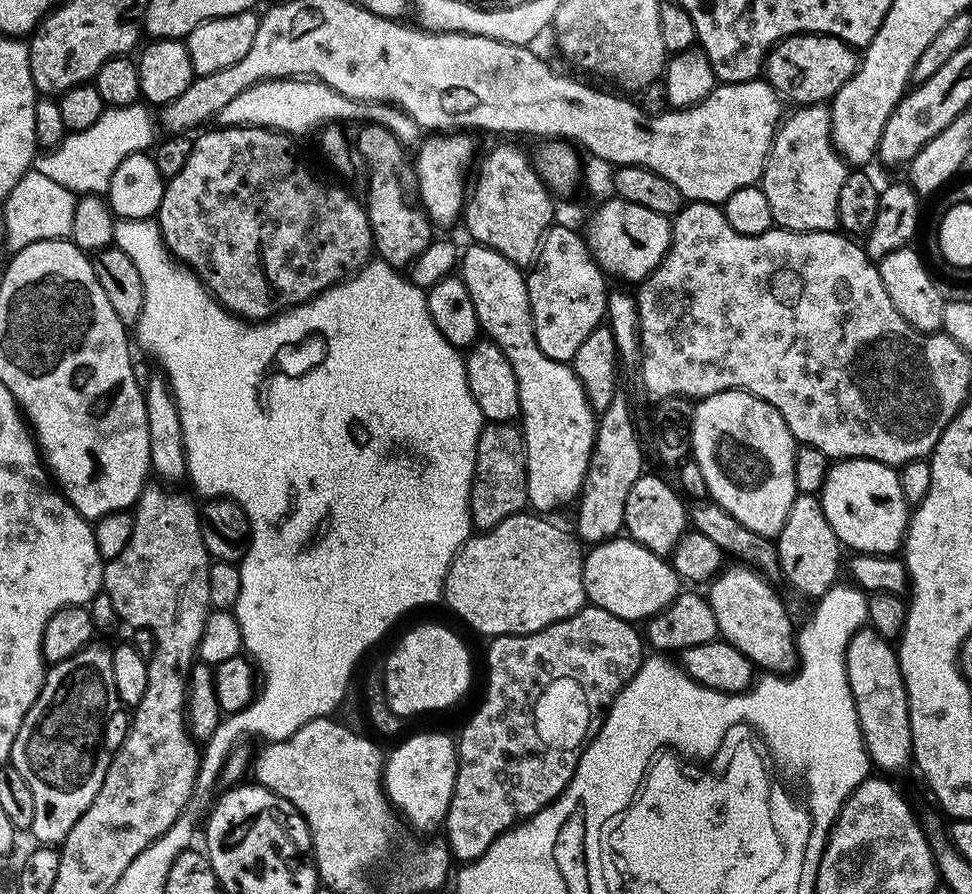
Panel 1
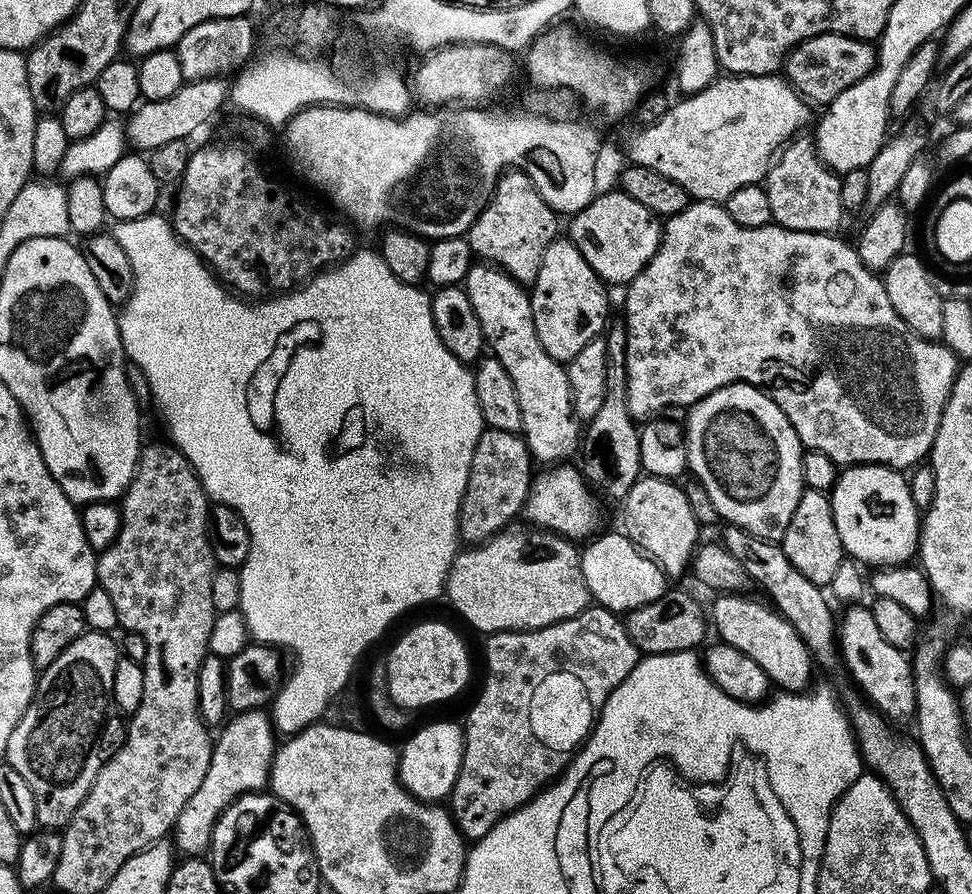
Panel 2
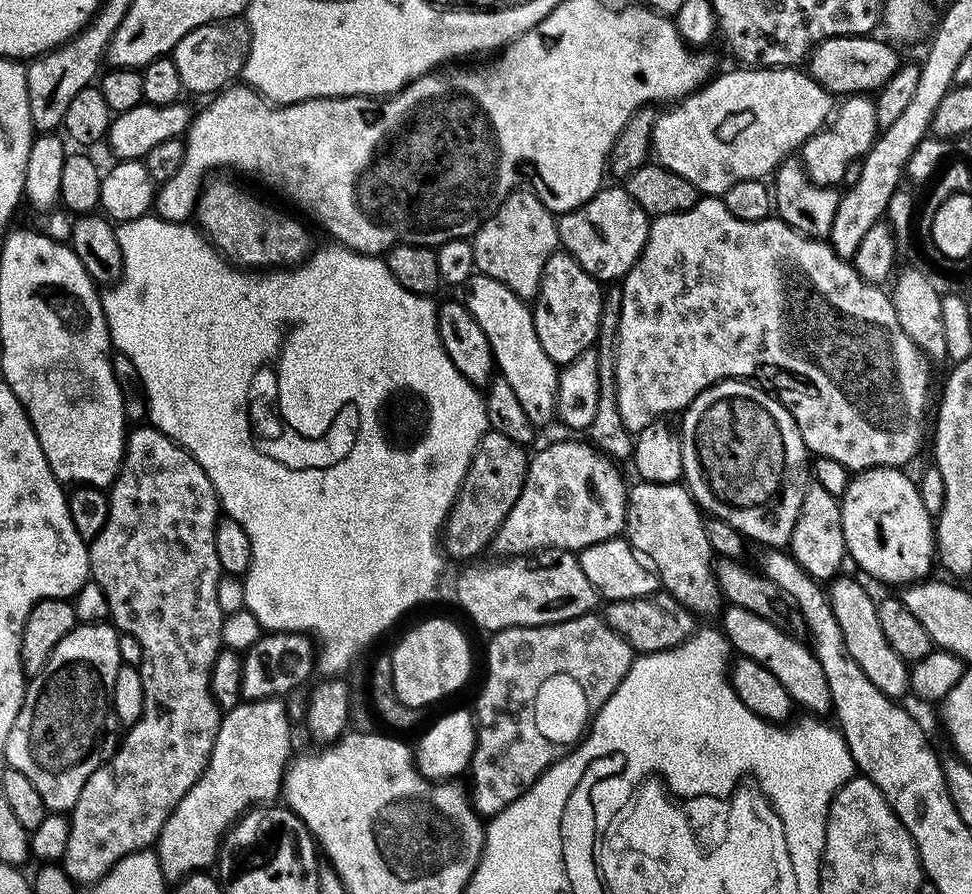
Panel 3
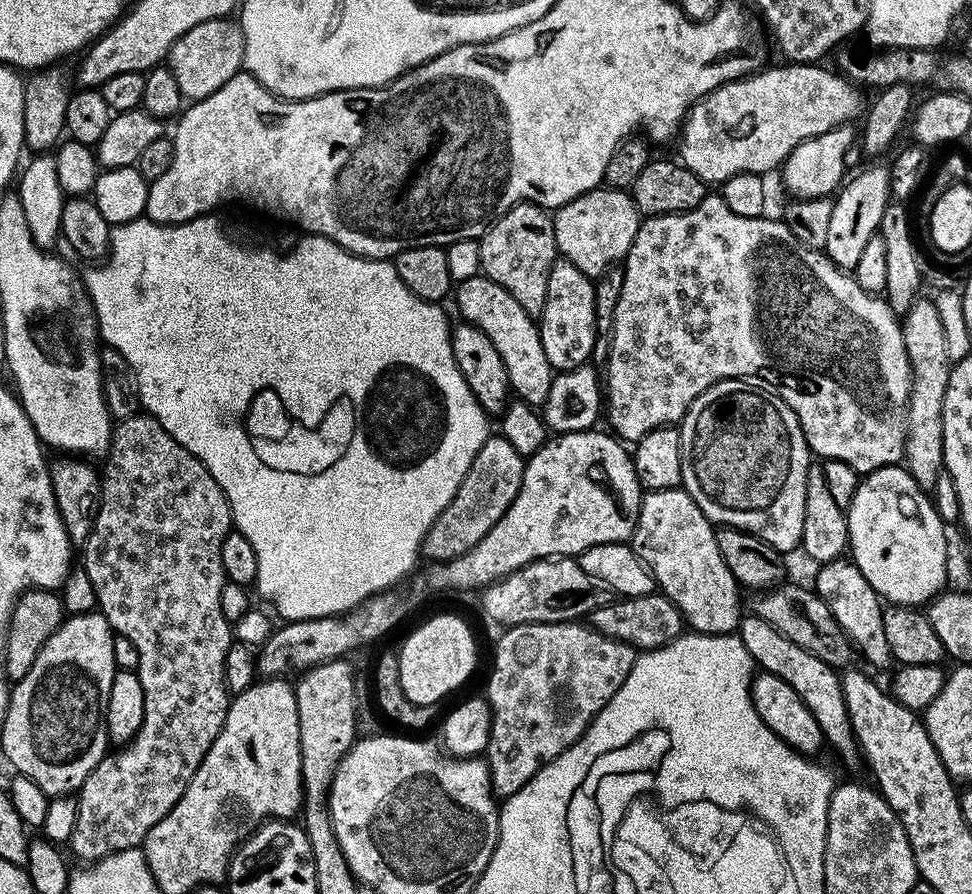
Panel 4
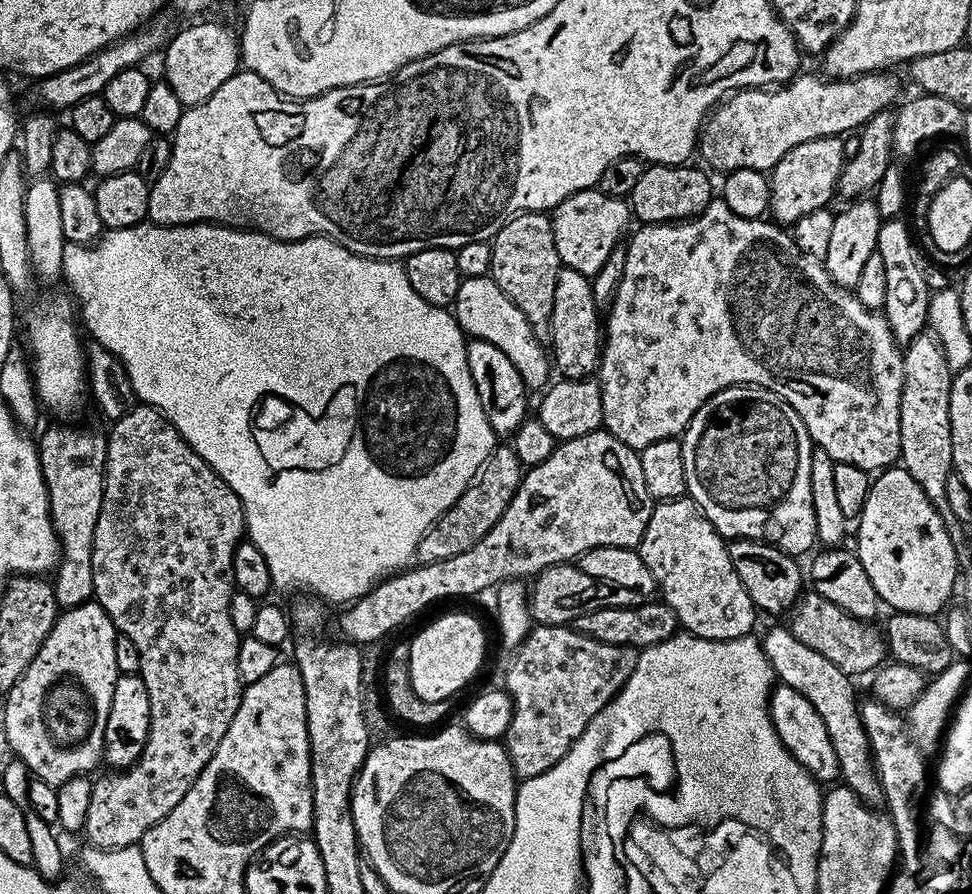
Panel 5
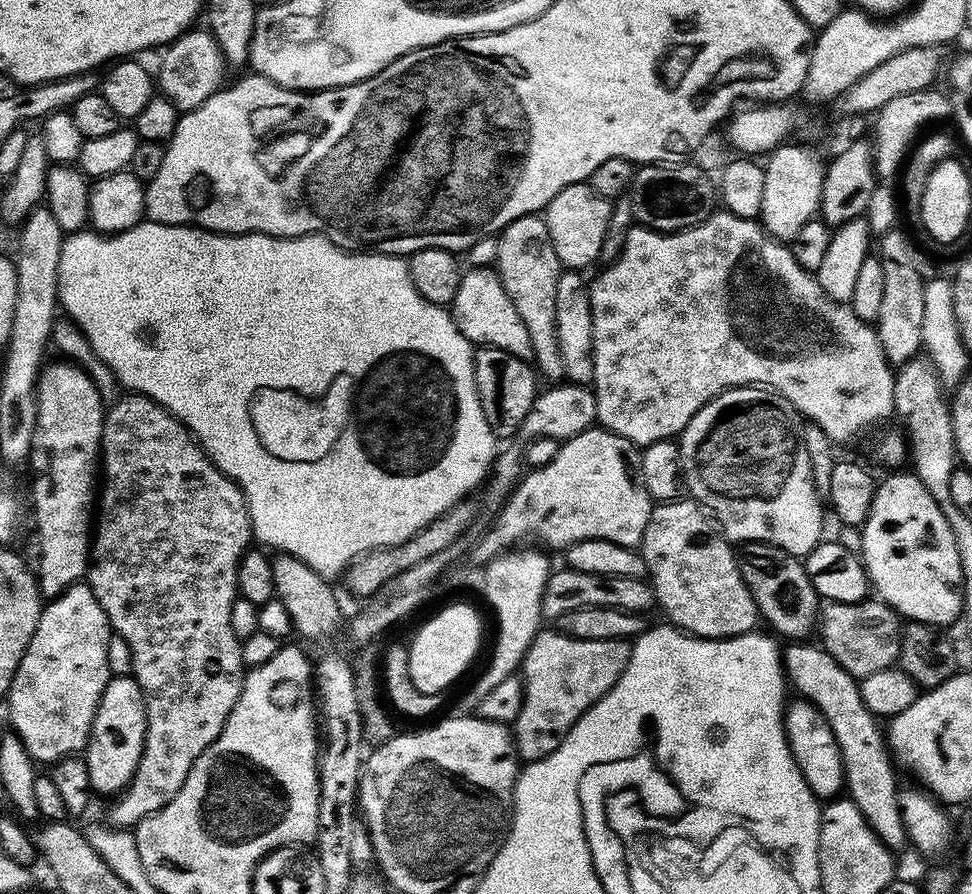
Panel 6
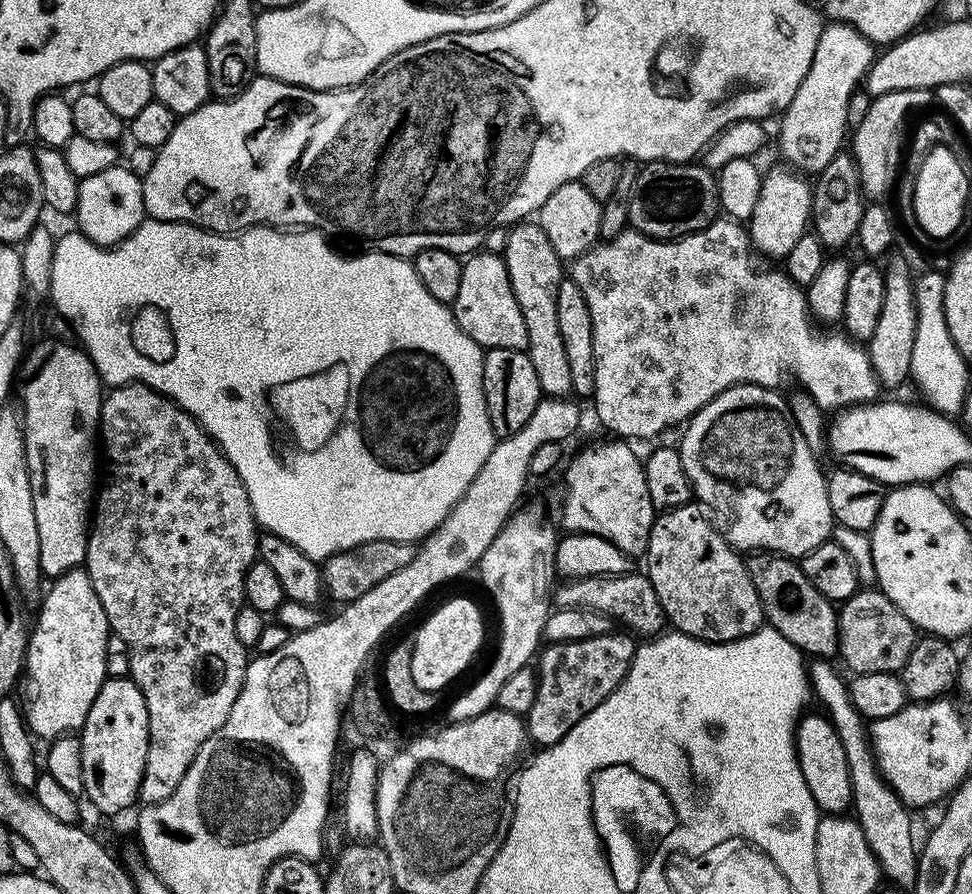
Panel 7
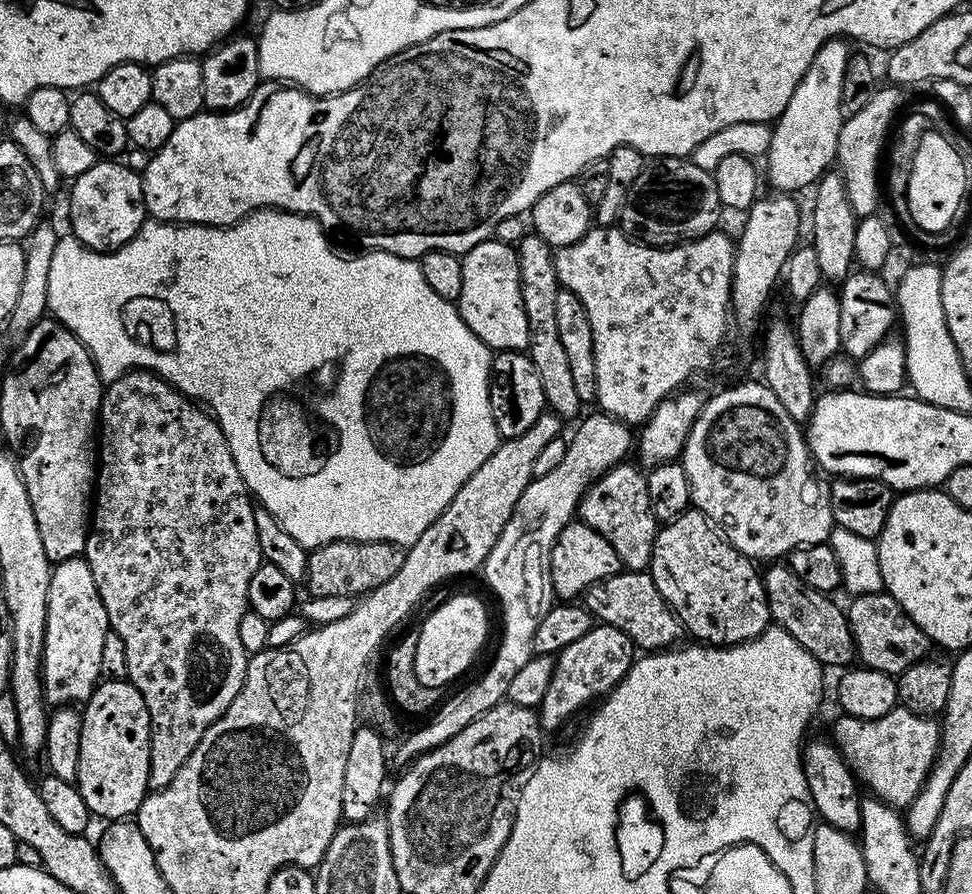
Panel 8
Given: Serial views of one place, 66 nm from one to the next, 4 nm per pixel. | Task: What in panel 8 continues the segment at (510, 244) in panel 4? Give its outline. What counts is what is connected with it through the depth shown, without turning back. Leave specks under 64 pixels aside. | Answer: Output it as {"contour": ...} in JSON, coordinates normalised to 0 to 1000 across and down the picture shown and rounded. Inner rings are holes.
{"contour":[[[544,262],[533,270],[531,283],[535,290],[537,342],[541,347],[541,369],[543,370],[541,397],[549,405],[549,414],[553,414],[561,453],[571,461],[577,471],[584,472],[588,469],[592,471],[598,464],[599,449],[595,445],[595,436],[591,432],[591,422],[586,415],[586,405],[576,381],[572,364],[572,334],[578,323],[568,292],[570,280],[557,264]]]}

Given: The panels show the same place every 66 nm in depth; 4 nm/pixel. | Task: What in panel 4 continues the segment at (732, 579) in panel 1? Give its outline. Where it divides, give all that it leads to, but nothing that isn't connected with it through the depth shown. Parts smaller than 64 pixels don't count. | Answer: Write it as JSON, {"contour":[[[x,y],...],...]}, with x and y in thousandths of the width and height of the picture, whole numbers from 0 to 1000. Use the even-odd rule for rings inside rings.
{"contour":[[[766,688],[761,695],[759,710],[775,739],[785,751],[813,763],[817,776],[821,776],[821,781],[825,781],[825,785],[829,785],[833,799],[837,799],[837,808],[842,808],[842,812],[846,817],[851,836],[853,838],[856,836],[864,845],[864,850],[870,858],[886,858],[885,836],[879,817],[874,812],[874,799],[870,794],[870,781],[866,776],[864,766],[865,753],[855,743],[846,740],[846,736],[833,732],[833,727],[825,727],[825,723],[817,723],[817,718],[813,718],[813,714],[805,714],[805,709],[800,709],[800,705],[796,705],[796,700],[792,700],[779,689]]]}

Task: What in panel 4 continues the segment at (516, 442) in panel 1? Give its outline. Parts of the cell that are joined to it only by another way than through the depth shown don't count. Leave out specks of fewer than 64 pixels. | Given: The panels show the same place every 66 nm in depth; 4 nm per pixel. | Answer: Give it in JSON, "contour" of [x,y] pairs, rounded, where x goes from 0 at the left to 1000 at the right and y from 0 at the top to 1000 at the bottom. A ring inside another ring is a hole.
{"contour":[[[517,485],[503,487],[502,492],[496,494],[496,503],[488,508],[488,517],[484,526],[479,526],[475,544],[471,544],[459,570],[451,575],[451,579],[436,600],[432,609],[433,623],[440,629],[460,629],[475,624],[475,620],[488,615],[488,611],[492,611],[492,606],[496,606],[496,602],[500,602],[500,597],[508,593],[512,579],[516,579],[516,575],[525,570],[529,557],[533,557],[540,518],[541,511],[533,508],[529,499],[525,499]]]}

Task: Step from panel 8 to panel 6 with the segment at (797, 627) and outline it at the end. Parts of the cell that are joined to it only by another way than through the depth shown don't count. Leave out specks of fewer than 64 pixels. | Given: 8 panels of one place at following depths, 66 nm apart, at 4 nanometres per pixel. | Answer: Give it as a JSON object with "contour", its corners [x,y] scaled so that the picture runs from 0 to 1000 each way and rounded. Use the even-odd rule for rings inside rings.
{"contour":[[[778,605],[764,607],[759,615],[758,631],[773,668],[776,669],[781,690],[790,696],[791,700],[811,716],[828,715],[834,705],[838,704],[843,692],[844,668],[829,642],[826,628],[803,613],[792,609],[784,609]]]}

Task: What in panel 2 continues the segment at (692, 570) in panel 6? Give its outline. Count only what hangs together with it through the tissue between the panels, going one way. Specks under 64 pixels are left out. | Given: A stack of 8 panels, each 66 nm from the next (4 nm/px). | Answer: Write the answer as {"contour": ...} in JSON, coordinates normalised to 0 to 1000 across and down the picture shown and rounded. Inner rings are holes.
{"contour":[[[659,531],[642,554],[640,567],[642,598],[683,639],[684,645],[691,647],[709,639],[710,628],[722,604],[722,589],[716,583],[710,562],[699,540],[676,532]]]}

